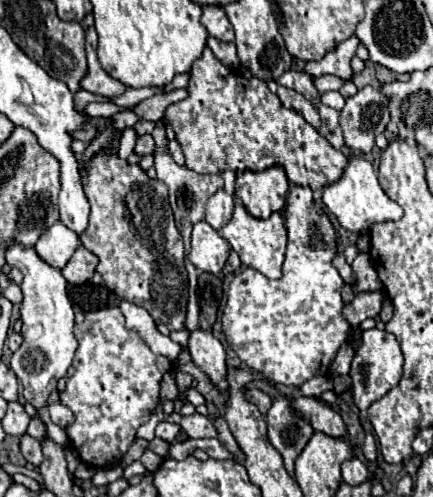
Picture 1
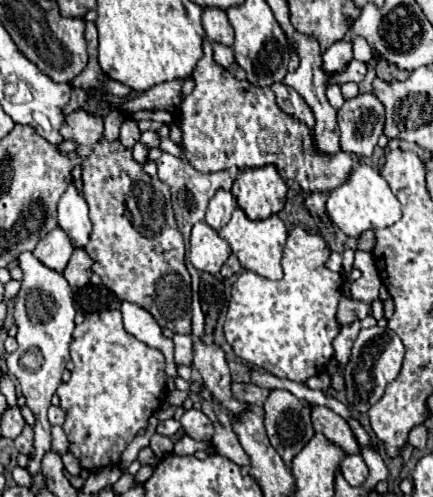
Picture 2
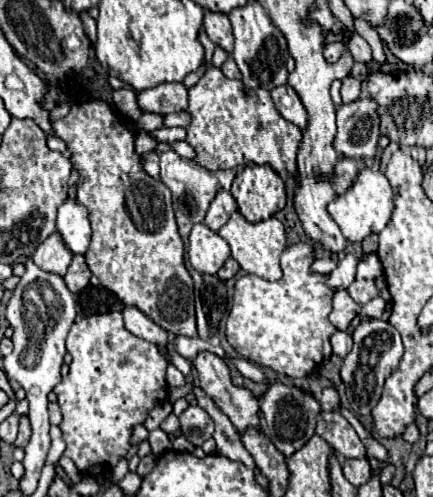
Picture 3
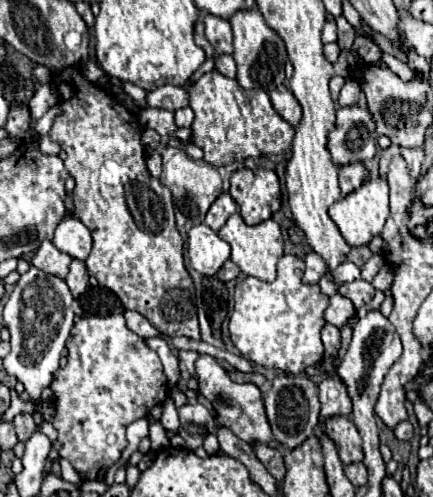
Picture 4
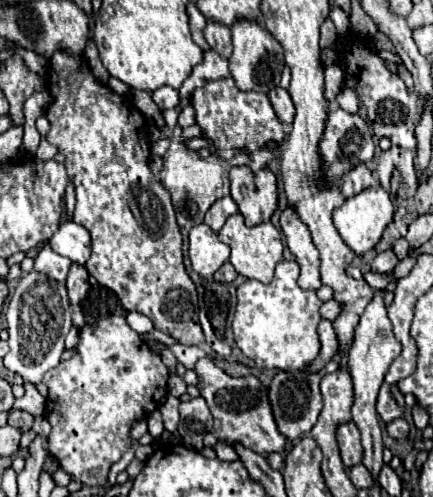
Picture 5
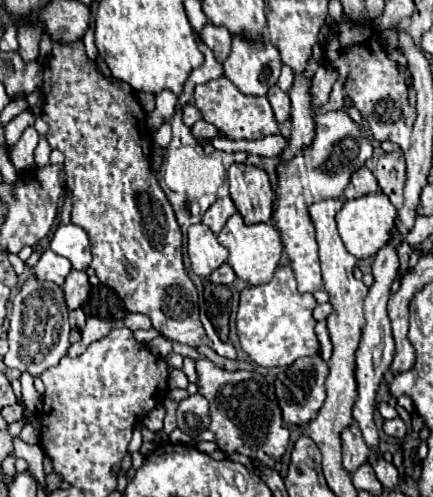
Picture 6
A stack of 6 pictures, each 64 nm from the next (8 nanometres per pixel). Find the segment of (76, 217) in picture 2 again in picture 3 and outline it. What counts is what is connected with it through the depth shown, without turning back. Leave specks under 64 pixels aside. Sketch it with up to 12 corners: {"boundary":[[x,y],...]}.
{"boundary":[[68,198],[56,232],[72,254],[86,254],[90,224],[84,206]]}

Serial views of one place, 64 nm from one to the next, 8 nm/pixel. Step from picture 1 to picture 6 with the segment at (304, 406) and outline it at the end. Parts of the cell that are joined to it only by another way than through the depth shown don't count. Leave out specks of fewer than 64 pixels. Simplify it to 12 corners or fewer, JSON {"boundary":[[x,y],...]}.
{"boundary":[[356,422],[342,432],[344,468],[354,474],[368,462]]}

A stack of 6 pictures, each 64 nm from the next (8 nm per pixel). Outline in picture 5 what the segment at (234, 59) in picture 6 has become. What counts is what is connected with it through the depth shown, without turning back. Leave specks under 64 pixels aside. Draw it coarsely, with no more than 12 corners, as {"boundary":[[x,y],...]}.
{"boundary":[[258,22],[232,26],[230,76],[266,94],[286,66],[280,42]]}

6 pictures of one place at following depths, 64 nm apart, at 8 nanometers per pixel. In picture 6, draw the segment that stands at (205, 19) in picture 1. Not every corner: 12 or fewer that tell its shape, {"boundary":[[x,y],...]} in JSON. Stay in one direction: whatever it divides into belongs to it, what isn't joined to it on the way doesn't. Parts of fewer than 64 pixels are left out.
{"boundary":[[206,24],[200,32],[218,62],[230,54],[232,36],[226,28]]}

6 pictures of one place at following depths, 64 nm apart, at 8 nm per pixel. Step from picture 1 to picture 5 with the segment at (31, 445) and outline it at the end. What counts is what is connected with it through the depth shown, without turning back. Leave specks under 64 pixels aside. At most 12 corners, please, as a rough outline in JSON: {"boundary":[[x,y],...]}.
{"boundary":[[10,410],[8,424],[20,432],[32,428],[32,414]]}

